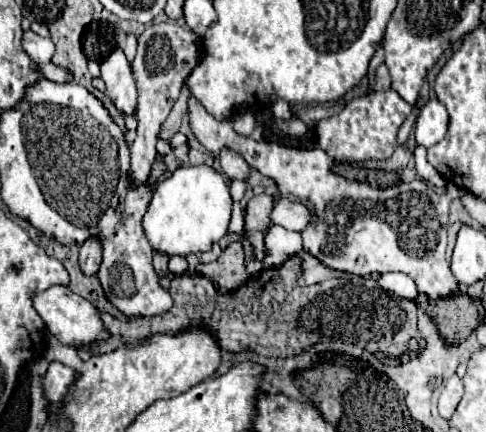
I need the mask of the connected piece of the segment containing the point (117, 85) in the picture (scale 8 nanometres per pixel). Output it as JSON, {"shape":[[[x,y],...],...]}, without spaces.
{"shape":[[[122,48],[110,50],[110,54],[100,64],[102,80],[106,82],[106,94],[114,102],[114,106],[124,114],[134,114],[136,108],[136,82],[130,70],[130,64],[122,52]]]}

